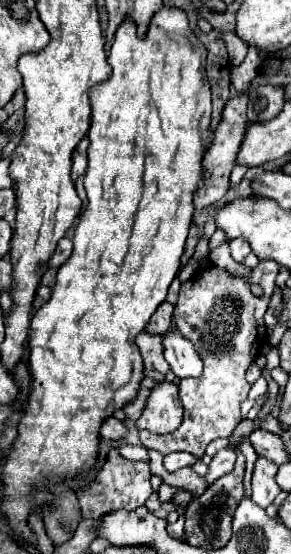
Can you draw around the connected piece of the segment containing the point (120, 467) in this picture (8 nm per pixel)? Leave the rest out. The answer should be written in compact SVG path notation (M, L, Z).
M112 450L108 454L108 460L104 464L104 468L100 470L100 482L98 478L86 486L84 490L78 492L78 502L82 508L82 516L84 518L100 518L106 512L112 510L134 510L138 506L144 506L144 502L150 498L152 494L152 486L150 486L150 468L148 462L132 462L126 460L118 454L118 450Z

